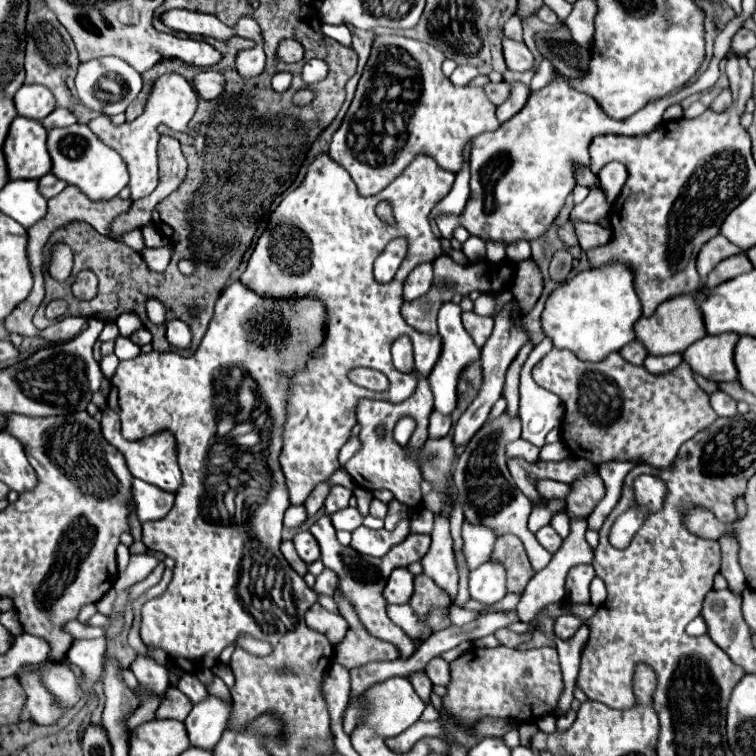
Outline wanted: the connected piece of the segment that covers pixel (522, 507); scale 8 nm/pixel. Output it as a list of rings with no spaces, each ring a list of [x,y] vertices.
[[[500,415],[490,425],[482,427],[472,441],[466,445],[466,451],[460,455],[460,459],[454,465],[454,483],[458,489],[458,497],[464,505],[464,517],[466,521],[472,521],[476,525],[488,525],[488,529],[496,529],[496,533],[512,533],[516,535],[530,557],[530,563],[536,571],[544,569],[552,553],[548,553],[534,537],[532,531],[528,531],[526,521],[532,511],[532,503],[520,489],[516,489],[516,483],[512,481],[508,467],[506,467],[506,443],[520,437],[520,419],[510,419],[508,415]]]

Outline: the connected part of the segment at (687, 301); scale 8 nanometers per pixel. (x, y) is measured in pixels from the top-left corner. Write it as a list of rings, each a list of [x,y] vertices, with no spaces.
[[[704,285],[694,293],[672,297],[672,299],[660,303],[652,317],[638,319],[638,323],[634,325],[636,339],[640,343],[644,343],[644,347],[648,349],[650,355],[668,355],[668,353],[676,353],[676,351],[686,351],[692,343],[696,343],[698,339],[702,339],[706,335],[704,319],[700,317],[700,307],[696,305],[696,295],[702,289],[704,289]]]

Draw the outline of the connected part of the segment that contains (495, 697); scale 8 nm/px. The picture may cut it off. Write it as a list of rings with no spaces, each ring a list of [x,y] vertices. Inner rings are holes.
[[[470,647],[464,655],[460,655],[456,661],[450,663],[450,685],[448,695],[442,697],[442,705],[458,719],[458,723],[442,721],[442,725],[450,731],[450,735],[466,745],[474,747],[478,739],[468,733],[468,727],[474,725],[482,717],[510,717],[518,721],[534,721],[546,713],[554,713],[558,697],[562,693],[562,669],[558,661],[556,647],[542,647],[542,649],[510,649],[510,647],[496,647],[496,649],[484,649],[484,647]]]

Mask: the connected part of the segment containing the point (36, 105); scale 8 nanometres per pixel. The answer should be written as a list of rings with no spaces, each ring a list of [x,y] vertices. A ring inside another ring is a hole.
[[[22,85],[14,95],[18,115],[42,121],[56,107],[54,95],[44,85]]]

